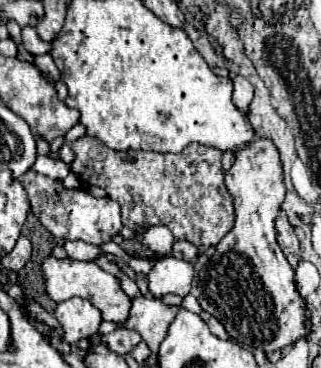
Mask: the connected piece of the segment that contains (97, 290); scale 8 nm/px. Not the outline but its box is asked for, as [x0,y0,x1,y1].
[42,256,132,324]

